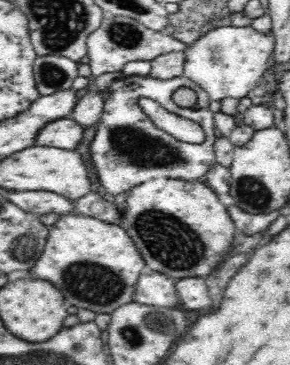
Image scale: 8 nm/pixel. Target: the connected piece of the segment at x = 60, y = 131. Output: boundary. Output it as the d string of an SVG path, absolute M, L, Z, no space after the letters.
M72 117L62 118L56 122L50 122L38 138L36 144L40 146L51 146L54 148L76 150L76 146L84 140L85 128Z

